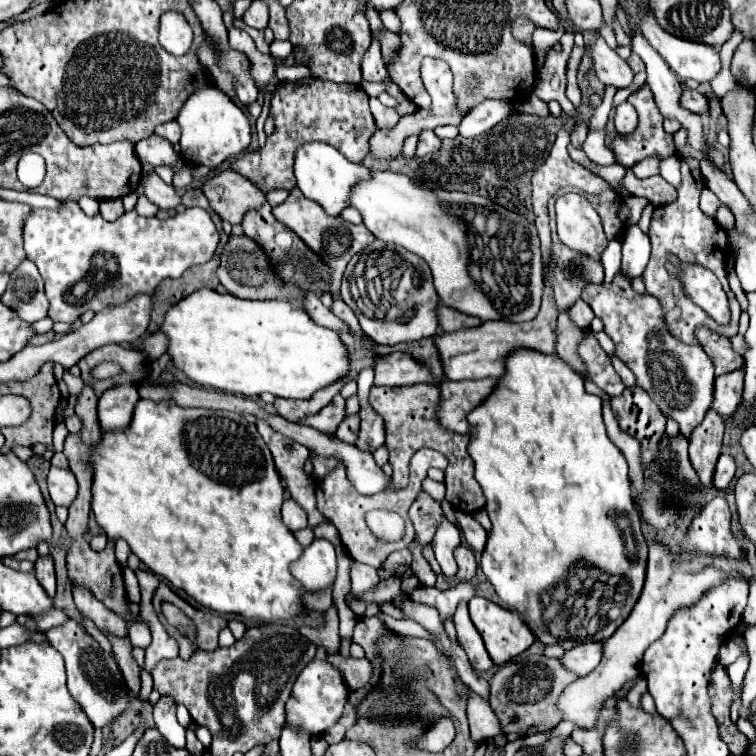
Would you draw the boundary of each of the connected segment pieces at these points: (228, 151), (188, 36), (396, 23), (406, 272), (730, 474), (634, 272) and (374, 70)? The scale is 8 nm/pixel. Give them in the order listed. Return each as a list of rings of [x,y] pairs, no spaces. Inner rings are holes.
[[[206,86],[204,90],[194,92],[182,106],[176,122],[182,126],[182,158],[192,166],[218,168],[224,162],[238,158],[250,146],[250,122],[246,114],[216,86]]]
[[[166,12],[160,20],[160,44],[174,56],[184,56],[192,44],[192,28],[182,14]]]
[[[384,10],[384,12],[380,12],[380,18],[382,18],[386,30],[390,30],[390,32],[394,32],[394,34],[400,32],[400,18],[398,18],[394,12]]]
[[[384,244],[382,254],[380,254],[380,264],[382,264],[382,280],[384,280],[384,294],[382,300],[384,304],[376,306],[376,312],[372,316],[366,316],[354,302],[350,294],[350,286],[342,286],[342,300],[354,310],[354,314],[360,320],[360,328],[368,338],[372,338],[376,344],[398,344],[398,342],[410,342],[410,340],[420,340],[434,336],[438,332],[438,316],[436,308],[440,304],[440,298],[436,294],[436,288],[432,284],[432,274],[428,264],[412,254],[406,252],[406,248],[400,246],[390,246]],[[408,312],[408,314],[406,314]],[[408,316],[408,320],[404,320]]]
[[[722,454],[722,456],[718,458],[712,484],[714,484],[716,490],[724,490],[724,488],[730,484],[732,478],[734,478],[734,458],[728,456],[728,454]]]
[[[628,226],[622,242],[622,274],[628,278],[642,276],[650,258],[650,238],[640,226]]]
[[[374,38],[362,60],[362,74],[366,82],[384,82],[388,72],[380,54],[380,42]]]

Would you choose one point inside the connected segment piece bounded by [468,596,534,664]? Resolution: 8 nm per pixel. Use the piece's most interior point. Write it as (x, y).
(505, 634)

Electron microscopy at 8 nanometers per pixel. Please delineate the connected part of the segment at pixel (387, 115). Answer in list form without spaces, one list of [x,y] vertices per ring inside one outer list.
[[[370,98],[370,110],[374,114],[378,128],[390,128],[400,119],[398,112],[394,112],[394,108],[386,108],[378,98]]]

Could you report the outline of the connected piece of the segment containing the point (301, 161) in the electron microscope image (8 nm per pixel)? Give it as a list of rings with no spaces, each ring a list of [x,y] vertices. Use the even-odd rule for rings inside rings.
[[[308,142],[308,144],[300,146],[300,150],[296,152],[294,172],[298,178],[298,188],[306,194],[306,198],[320,204],[324,208],[324,212],[330,216],[340,216],[340,212],[344,208],[348,208],[348,198],[352,194],[352,186],[356,186],[356,182],[362,182],[368,176],[372,176],[372,170],[368,166],[348,162],[338,150],[334,150],[332,146],[328,146],[324,142]]]

